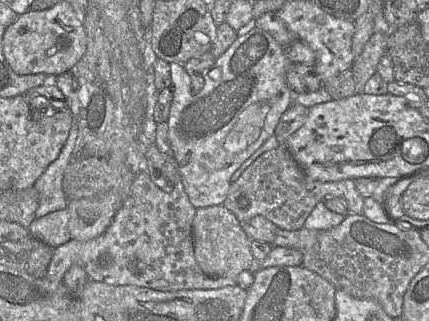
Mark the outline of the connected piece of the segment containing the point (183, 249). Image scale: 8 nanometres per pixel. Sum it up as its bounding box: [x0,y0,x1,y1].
[45,171,238,292]

